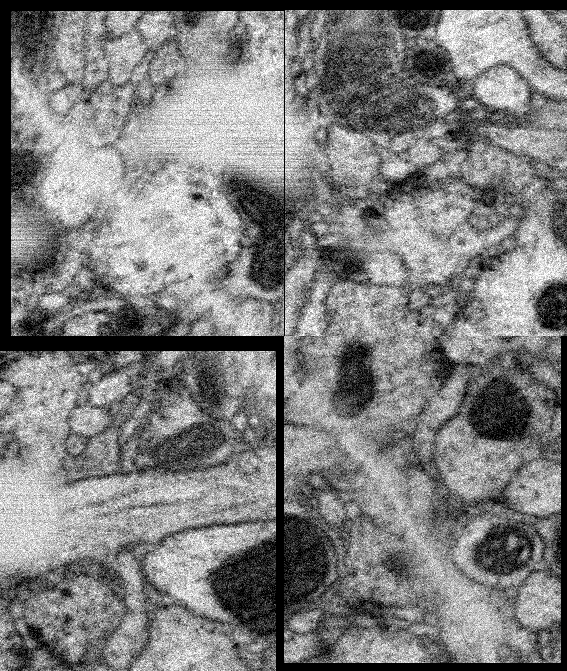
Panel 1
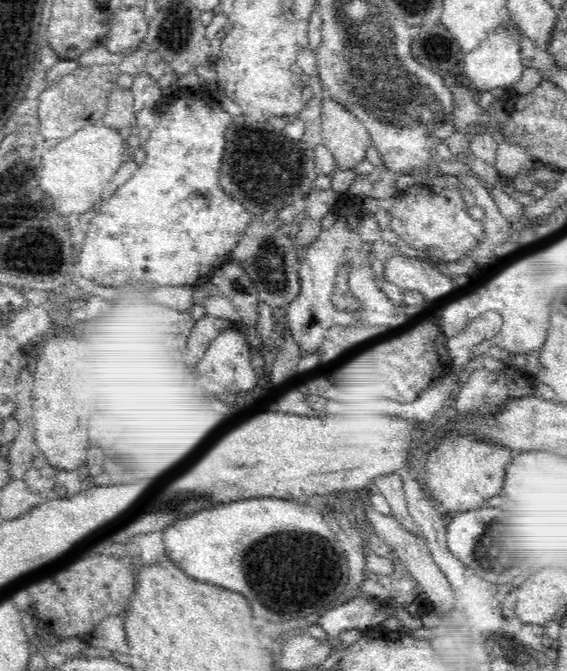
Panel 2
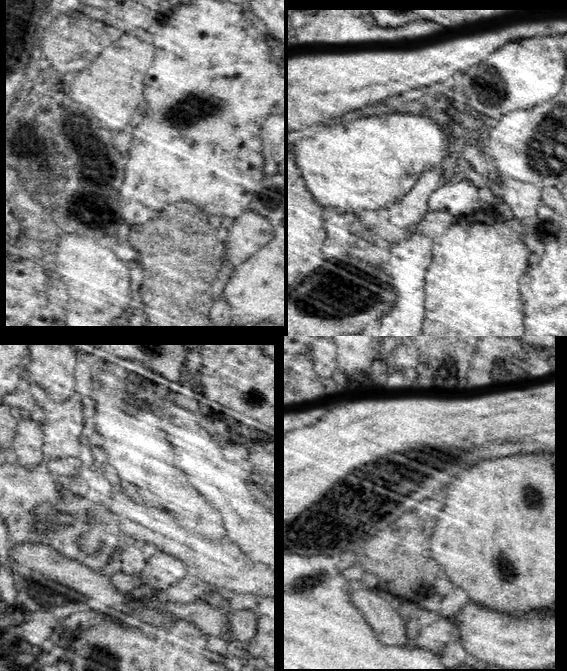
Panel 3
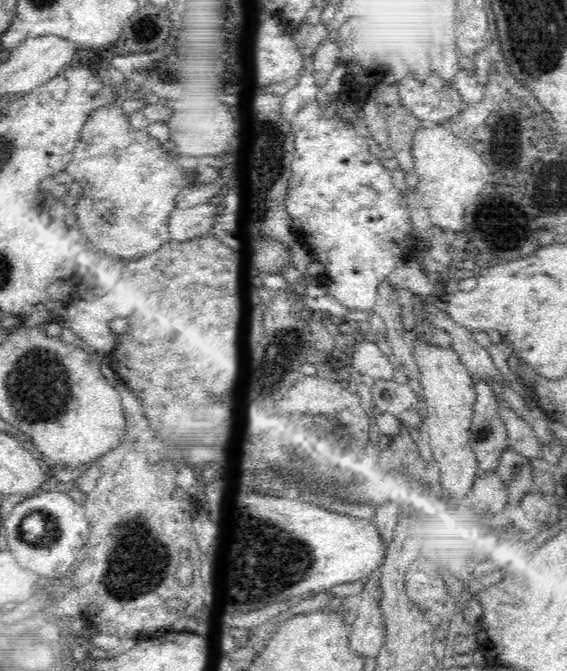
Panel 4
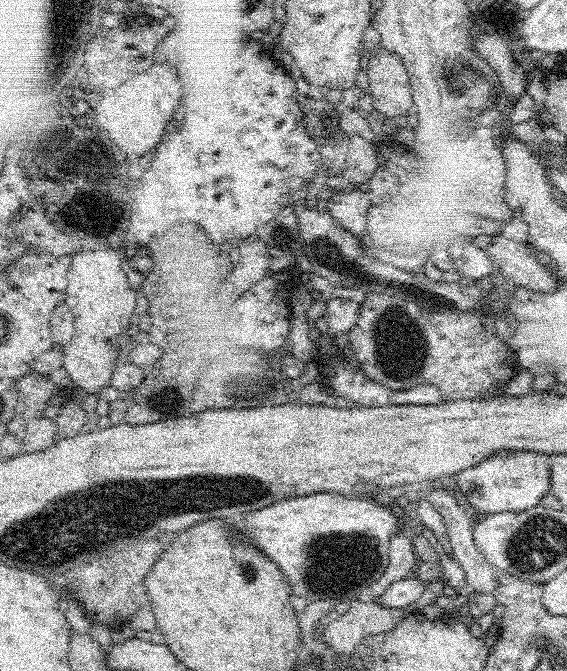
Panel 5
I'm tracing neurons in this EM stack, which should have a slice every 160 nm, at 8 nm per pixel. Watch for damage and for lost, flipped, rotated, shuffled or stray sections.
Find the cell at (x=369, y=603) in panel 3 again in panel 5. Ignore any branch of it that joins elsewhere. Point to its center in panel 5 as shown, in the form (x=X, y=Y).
(x=86, y=660)

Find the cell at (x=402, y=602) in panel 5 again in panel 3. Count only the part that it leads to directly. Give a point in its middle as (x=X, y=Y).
(x=458, y=200)

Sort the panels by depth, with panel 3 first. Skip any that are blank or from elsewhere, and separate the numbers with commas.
3, 5, 2, 1, 4

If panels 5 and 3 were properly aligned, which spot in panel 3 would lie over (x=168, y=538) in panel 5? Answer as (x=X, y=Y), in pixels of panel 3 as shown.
(x=454, y=495)

